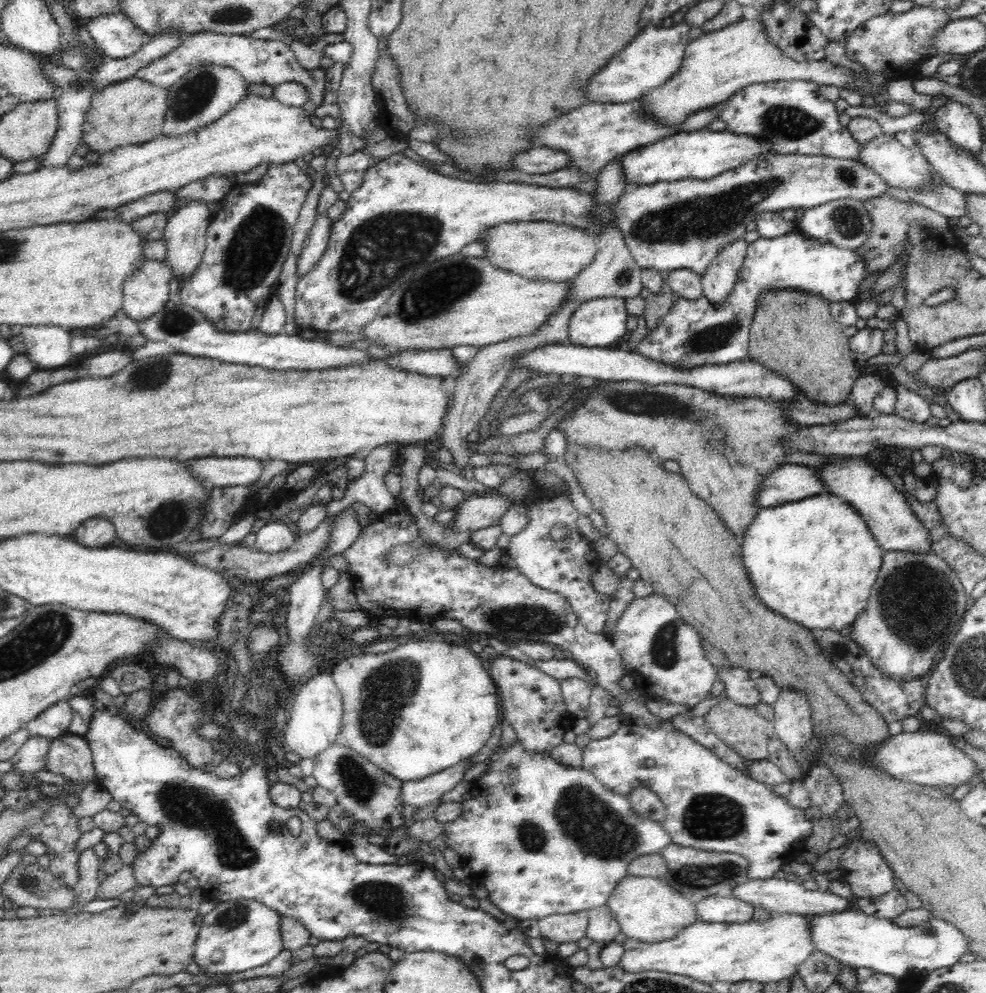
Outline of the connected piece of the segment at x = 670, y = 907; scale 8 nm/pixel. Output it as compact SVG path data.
M627 874L611 892L607 905L620 923L621 932L627 938L636 938L647 945L674 938L684 927L698 921L696 920L698 901L694 895L672 888L664 879Z

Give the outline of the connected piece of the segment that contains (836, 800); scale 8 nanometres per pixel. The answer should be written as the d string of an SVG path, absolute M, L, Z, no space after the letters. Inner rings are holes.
M811 765L802 780L808 789L810 806L819 806L823 818L832 818L835 812L844 804L842 785L838 778L825 765Z

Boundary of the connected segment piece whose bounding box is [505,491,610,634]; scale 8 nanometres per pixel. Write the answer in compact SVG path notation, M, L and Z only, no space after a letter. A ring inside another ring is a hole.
M558 491L554 496L546 495L546 498L542 496L538 502L534 502L532 506L528 508L528 524L517 534L510 539L510 544L505 553L512 557L516 569L519 570L534 586L538 586L543 589L548 589L557 593L560 593L564 598L568 599L568 602L572 605L572 609L589 633L601 633L604 625L607 623L608 607L610 597L608 595L600 594L596 592L596 589L592 584L593 574L596 572L598 566L601 565L601 561L598 555L594 553L592 548L592 539L587 540L580 531L576 522L578 522L578 511L574 509L572 500L568 493L560 493ZM558 524L564 524L568 526L568 534L563 540L554 540L550 536L550 530Z

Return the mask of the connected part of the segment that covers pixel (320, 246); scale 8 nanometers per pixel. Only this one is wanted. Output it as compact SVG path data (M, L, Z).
M327 213L316 216L316 221L304 242L302 253L299 254L297 259L298 273L296 278L298 280L306 277L316 267L318 260L326 251L330 234L332 234L332 224L334 223L330 220Z

